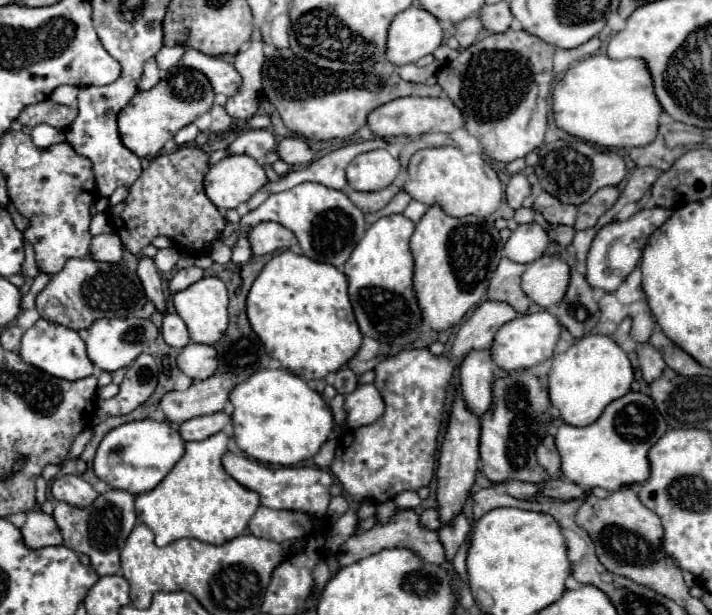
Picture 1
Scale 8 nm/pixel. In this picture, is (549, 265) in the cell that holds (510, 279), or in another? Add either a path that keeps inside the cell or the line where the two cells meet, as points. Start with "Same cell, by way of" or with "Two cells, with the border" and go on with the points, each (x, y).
Two cells, with the border (525, 265), (525, 270), (521, 277), (521, 287), (524, 291), (524, 294), (526, 294), (526, 296), (528, 296), (528, 298), (533, 302), (533, 306)

